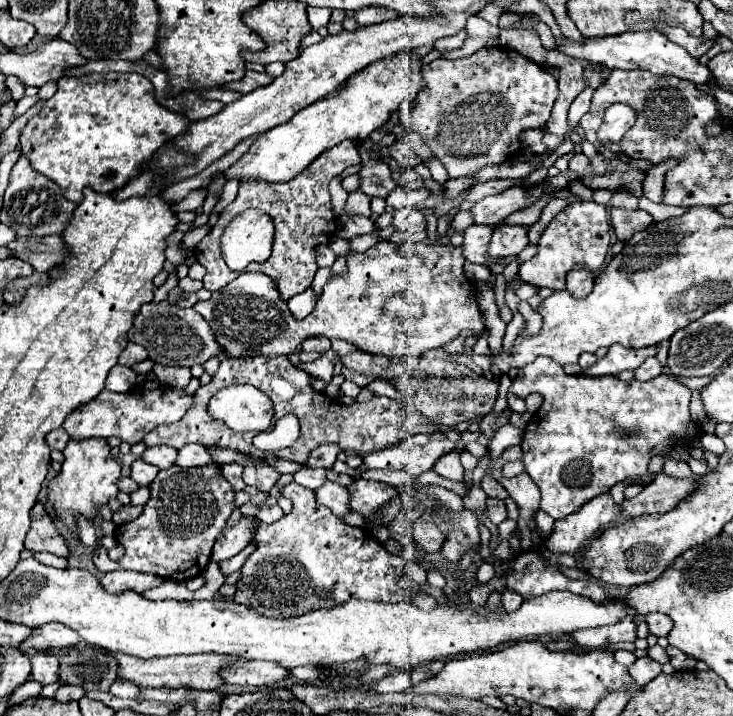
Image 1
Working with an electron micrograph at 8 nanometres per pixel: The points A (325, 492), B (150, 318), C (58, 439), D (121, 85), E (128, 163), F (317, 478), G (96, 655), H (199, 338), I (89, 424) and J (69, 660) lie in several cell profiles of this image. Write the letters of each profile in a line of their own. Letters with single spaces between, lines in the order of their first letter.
A
B H
C
D E
F
G J
I

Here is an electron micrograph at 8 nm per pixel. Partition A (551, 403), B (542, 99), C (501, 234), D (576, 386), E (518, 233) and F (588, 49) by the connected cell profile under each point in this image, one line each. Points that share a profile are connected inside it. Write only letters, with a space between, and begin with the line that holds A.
A D
B
C E
F

